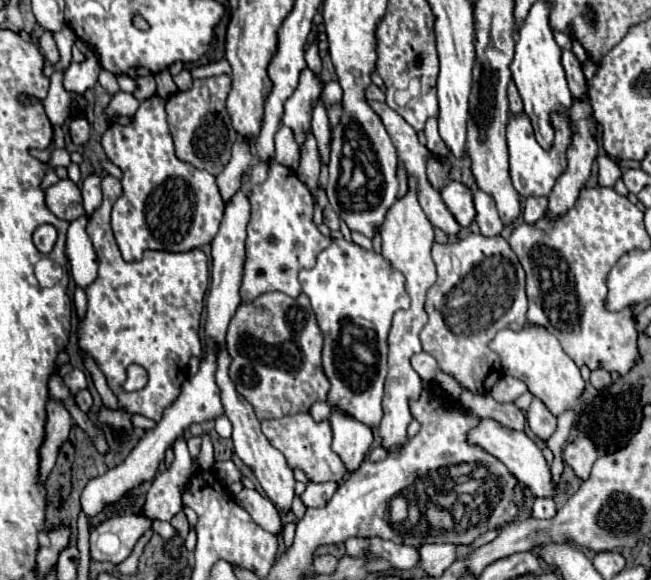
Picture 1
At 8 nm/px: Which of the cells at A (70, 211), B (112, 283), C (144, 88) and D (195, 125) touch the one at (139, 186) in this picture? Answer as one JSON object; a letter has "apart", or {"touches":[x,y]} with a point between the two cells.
{"A":"apart","B":{"touches":[145,250]},"C":{"touches":[148,97]},"D":{"touches":[175,150]}}

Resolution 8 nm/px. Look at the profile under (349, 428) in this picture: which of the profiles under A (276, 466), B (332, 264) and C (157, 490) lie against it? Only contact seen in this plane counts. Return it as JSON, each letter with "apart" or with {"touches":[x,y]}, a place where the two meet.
{"A":"apart","B":{"touches":[352,418]},"C":"apart"}

